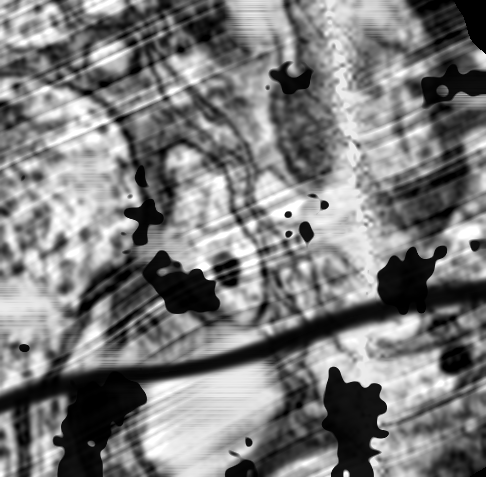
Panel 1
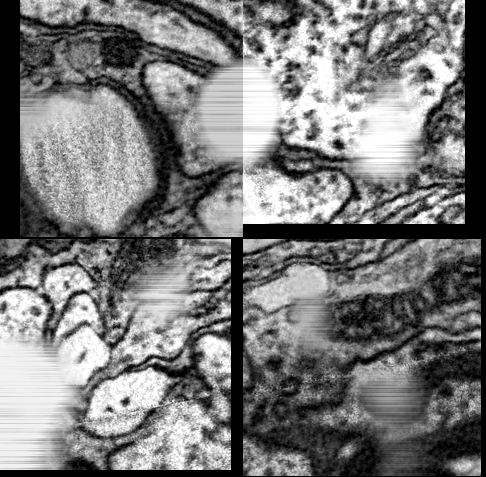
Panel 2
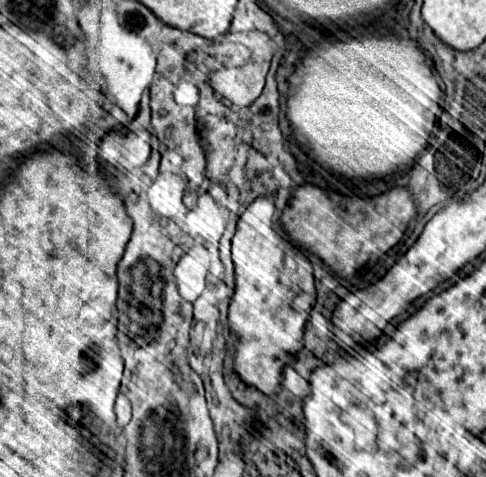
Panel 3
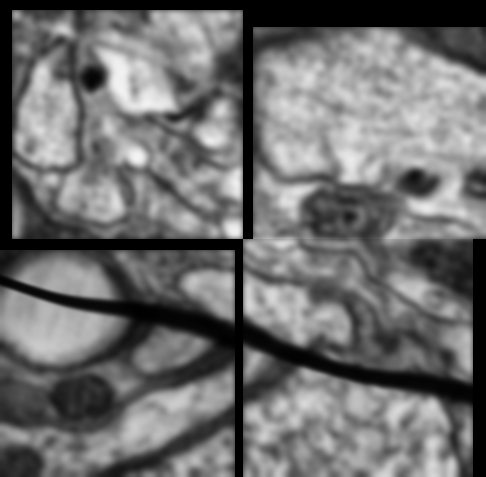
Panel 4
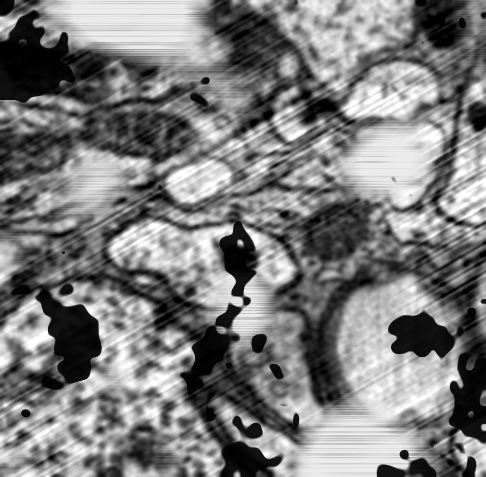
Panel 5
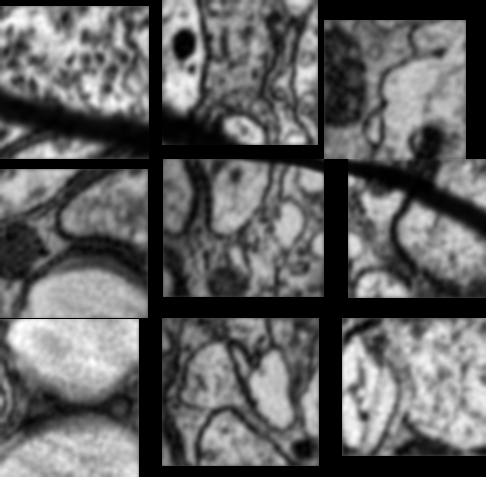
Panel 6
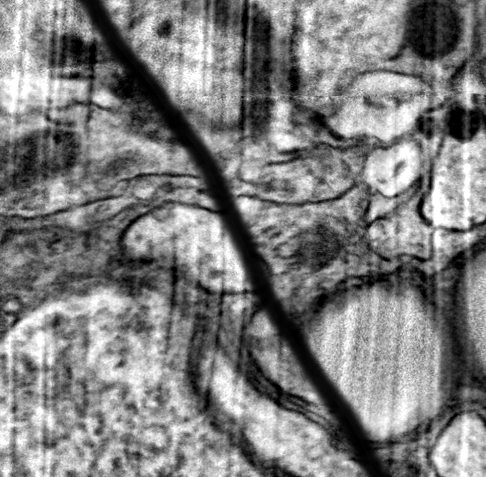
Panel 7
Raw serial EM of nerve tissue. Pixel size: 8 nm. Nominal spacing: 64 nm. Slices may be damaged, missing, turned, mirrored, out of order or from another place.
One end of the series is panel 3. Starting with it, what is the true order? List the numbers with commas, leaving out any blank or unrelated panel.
3, 4, 6, 7, 1, 5, 2

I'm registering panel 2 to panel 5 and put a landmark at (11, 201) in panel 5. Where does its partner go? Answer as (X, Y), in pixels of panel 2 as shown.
(456, 213)

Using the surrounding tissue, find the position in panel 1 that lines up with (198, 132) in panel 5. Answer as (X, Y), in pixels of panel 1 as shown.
(327, 176)

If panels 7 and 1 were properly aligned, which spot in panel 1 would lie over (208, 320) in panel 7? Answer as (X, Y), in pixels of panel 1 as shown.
(135, 257)

